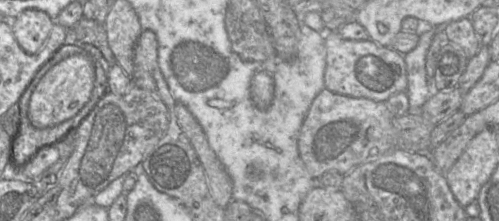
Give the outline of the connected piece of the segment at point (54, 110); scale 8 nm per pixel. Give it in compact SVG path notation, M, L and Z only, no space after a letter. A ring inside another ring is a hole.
M73 55L56 64L42 77L30 97L28 118L31 124L43 129L75 116L90 99L94 81L94 63L87 55Z

